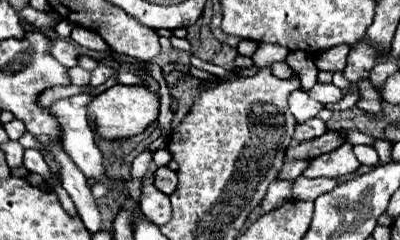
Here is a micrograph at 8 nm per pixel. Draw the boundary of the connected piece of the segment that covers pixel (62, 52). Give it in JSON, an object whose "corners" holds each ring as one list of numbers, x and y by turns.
{"corners":[[54,39,51,54,53,54,55,60,59,60,67,68,77,66,77,62,79,62,79,52,75,50,75,46,73,46,73,42,70,39]]}

